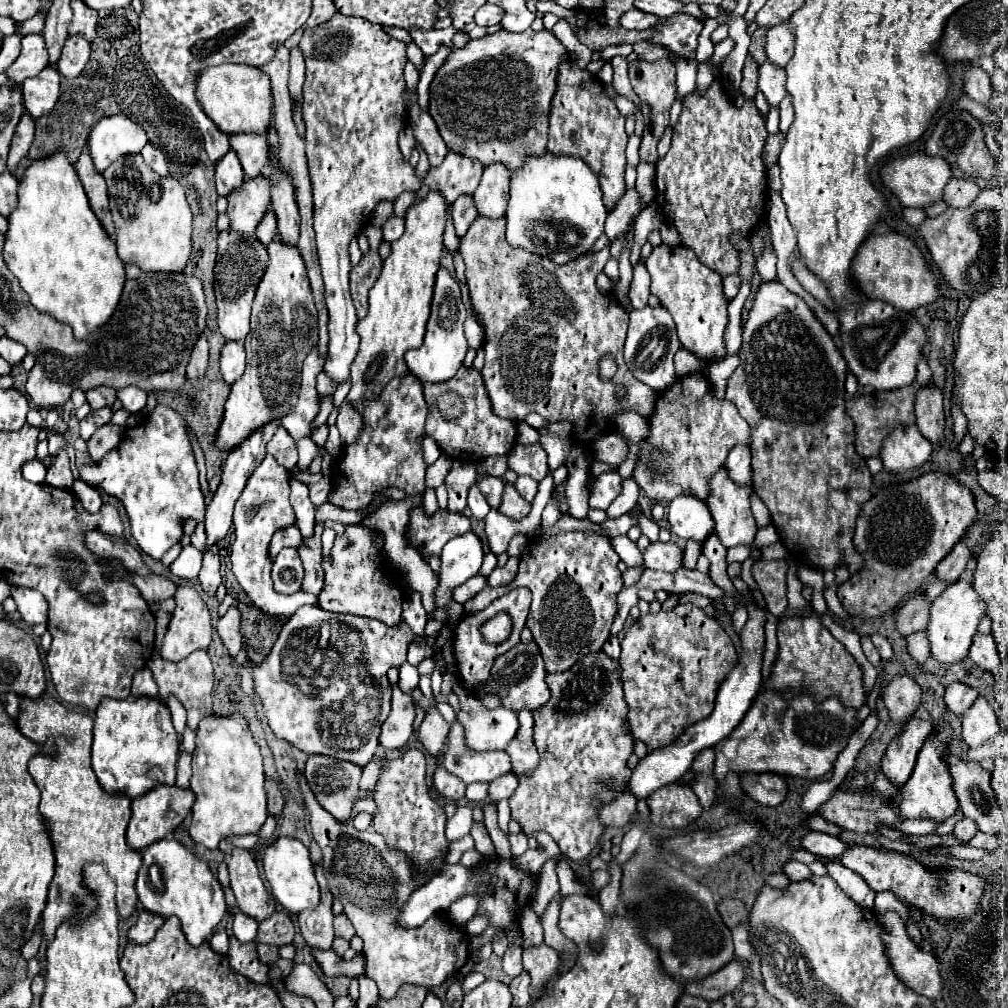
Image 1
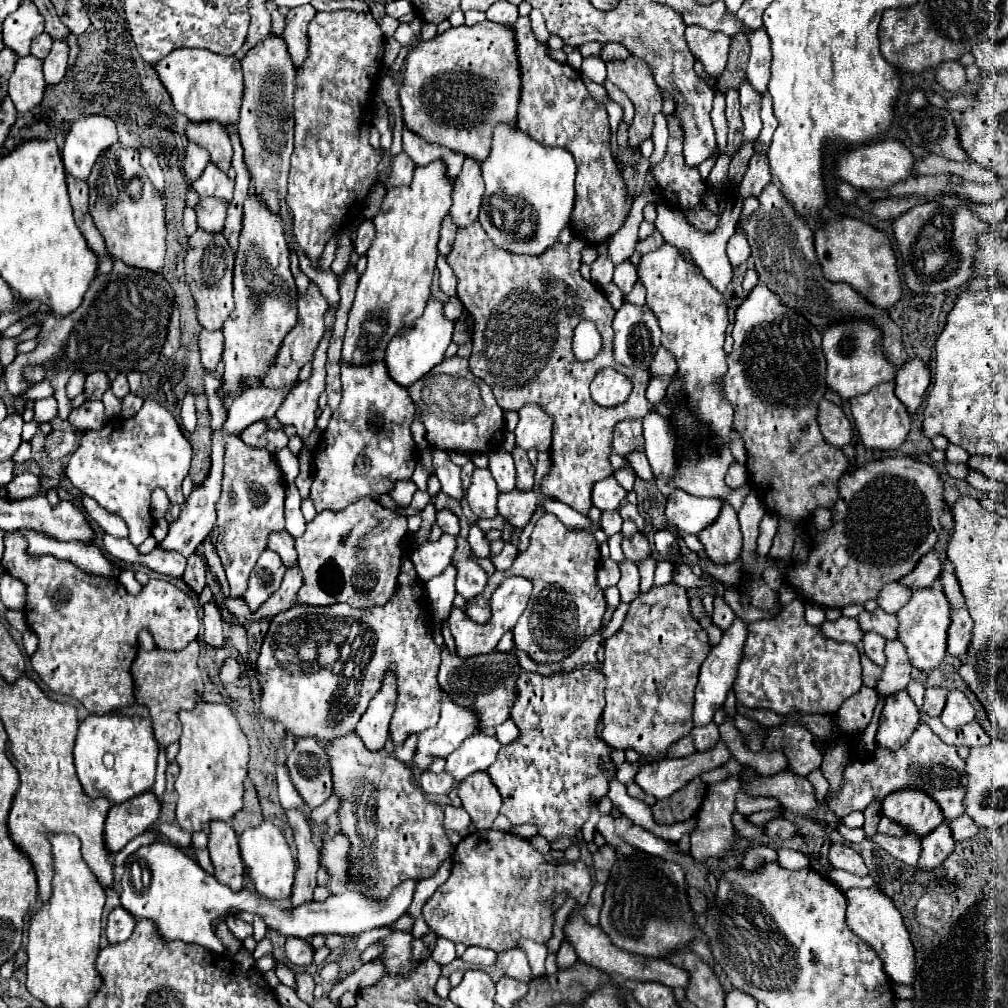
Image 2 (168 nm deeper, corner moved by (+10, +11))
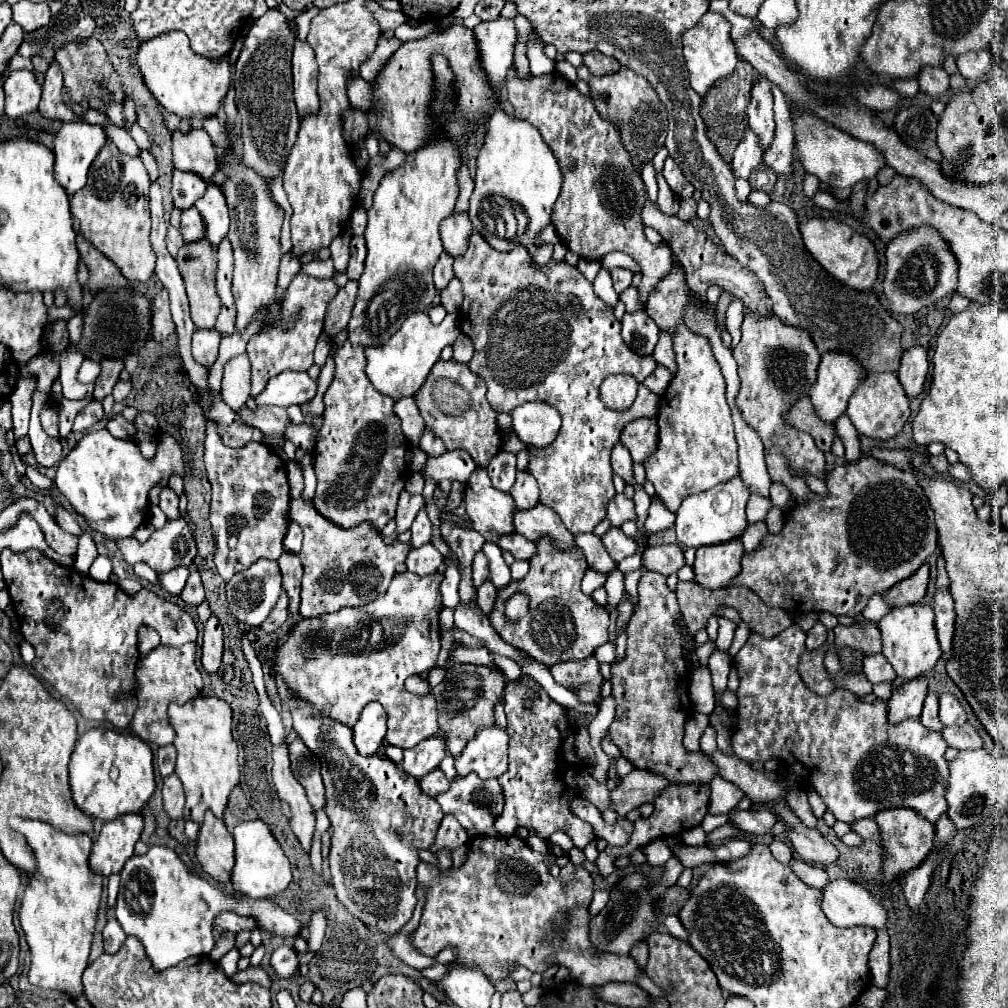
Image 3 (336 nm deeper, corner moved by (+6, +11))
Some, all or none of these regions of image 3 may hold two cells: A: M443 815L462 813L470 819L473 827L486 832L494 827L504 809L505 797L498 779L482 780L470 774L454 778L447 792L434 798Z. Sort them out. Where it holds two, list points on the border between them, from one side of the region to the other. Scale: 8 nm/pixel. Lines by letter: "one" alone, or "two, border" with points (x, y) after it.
A: one

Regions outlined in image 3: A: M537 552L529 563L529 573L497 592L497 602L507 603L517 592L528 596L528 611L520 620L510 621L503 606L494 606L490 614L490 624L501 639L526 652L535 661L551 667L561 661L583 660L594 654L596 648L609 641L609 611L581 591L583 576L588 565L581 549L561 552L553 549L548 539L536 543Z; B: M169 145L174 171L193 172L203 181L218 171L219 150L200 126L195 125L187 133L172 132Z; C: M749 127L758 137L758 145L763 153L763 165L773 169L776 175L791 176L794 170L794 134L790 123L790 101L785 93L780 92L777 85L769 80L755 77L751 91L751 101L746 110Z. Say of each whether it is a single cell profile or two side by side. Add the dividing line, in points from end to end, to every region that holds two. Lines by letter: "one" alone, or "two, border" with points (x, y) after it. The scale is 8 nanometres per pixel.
A: one
B: one
C: two, border (774, 86), (770, 89), (770, 93), (772, 96), (775, 126), (772, 141), (763, 154)

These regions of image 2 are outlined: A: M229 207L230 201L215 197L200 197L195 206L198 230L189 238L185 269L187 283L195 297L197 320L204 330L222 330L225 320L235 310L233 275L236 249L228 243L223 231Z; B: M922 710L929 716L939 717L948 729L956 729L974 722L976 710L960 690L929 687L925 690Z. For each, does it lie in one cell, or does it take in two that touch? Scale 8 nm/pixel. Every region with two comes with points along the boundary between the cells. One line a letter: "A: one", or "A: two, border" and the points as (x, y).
A: two, border (198, 228), (201, 227), (207, 231), (222, 231)
B: two, border (950, 691), (946, 695), (946, 700), (940, 714), (937, 716)

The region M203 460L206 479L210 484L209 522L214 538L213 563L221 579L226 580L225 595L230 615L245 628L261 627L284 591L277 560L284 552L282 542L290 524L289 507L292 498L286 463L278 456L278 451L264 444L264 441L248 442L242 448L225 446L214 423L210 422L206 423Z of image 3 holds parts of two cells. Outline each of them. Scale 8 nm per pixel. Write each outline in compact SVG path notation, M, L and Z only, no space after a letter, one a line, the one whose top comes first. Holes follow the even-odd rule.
M206 423L204 440L204 466L206 479L210 484L209 522L214 538L214 567L222 580L229 581L236 572L249 568L257 560L277 561L283 551L282 542L286 536L289 519L290 489L286 463L278 451L261 442L248 442L242 448L230 448L222 443L214 423Z
M267 559L257 560L249 568L236 572L233 578L226 581L225 584L225 595L230 615L233 615L238 624L245 628L261 627L261 624L273 610L282 591L284 591L282 574L277 561Z

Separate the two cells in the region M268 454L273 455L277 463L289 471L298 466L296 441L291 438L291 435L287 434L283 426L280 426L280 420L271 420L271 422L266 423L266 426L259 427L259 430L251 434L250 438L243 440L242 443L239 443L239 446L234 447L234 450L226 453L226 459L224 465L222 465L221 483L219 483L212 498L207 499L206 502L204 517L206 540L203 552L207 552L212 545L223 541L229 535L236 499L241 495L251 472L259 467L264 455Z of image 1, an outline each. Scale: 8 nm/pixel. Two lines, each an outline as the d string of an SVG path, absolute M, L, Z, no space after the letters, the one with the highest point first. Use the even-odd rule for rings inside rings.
M271 420L271 422L266 423L266 426L259 427L259 430L251 434L250 438L239 443L239 446L235 446L234 450L226 453L226 459L224 465L222 465L221 483L219 483L217 491L215 491L212 498L207 499L206 502L204 517L206 540L203 552L207 552L212 545L223 541L229 535L229 531L232 528L232 515L234 514L236 499L241 495L247 484L247 478L251 476L251 472L255 471L256 467L259 467L261 460L264 459L264 455L268 455L266 450L267 443L279 427L280 420Z
M280 426L273 434L266 446L267 454L273 455L277 463L291 471L298 466L298 452L296 441L287 434L286 429Z

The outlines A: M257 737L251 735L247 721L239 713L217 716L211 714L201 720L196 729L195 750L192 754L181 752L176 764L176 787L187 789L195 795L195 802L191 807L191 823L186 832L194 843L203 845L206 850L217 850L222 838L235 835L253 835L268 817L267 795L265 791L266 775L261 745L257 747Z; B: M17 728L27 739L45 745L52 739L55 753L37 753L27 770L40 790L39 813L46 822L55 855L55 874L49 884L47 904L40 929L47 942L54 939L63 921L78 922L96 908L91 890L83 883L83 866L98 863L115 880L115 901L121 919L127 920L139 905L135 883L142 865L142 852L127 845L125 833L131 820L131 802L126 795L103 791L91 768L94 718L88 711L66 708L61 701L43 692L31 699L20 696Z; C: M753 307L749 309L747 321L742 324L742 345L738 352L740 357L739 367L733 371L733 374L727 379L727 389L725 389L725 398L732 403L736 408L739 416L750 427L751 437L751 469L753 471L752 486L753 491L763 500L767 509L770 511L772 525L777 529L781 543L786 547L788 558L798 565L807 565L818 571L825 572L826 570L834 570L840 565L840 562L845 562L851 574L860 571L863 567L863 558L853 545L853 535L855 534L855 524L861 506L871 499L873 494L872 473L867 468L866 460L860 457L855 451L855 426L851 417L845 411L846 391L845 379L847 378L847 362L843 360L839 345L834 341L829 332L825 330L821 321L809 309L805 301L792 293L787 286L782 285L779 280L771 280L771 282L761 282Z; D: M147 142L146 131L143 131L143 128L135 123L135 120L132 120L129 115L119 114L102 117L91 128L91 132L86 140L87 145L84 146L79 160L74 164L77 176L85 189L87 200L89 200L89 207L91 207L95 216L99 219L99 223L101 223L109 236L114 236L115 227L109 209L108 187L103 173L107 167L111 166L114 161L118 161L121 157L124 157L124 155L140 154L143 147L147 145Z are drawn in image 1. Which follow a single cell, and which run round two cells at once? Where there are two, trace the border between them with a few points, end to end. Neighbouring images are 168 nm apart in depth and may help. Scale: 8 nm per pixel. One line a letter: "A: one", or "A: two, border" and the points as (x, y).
A: two, border (192, 754), (191, 771), (189, 787)
B: one
C: one
D: two, border (87, 145), (92, 165), (102, 174)

